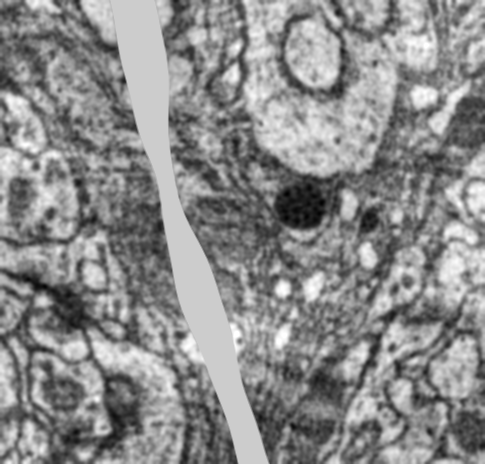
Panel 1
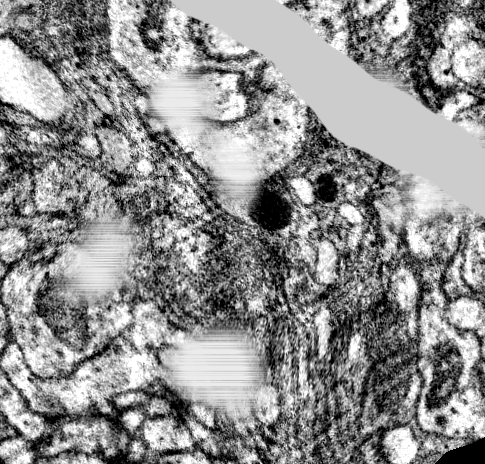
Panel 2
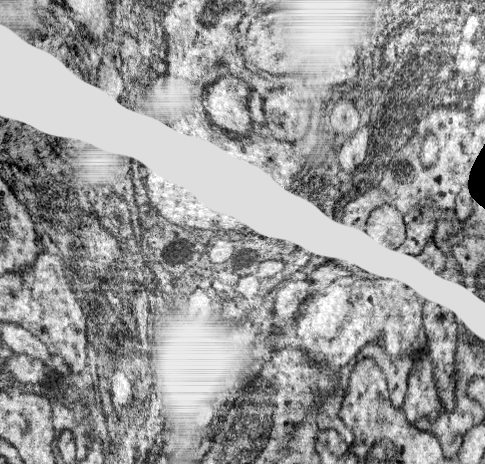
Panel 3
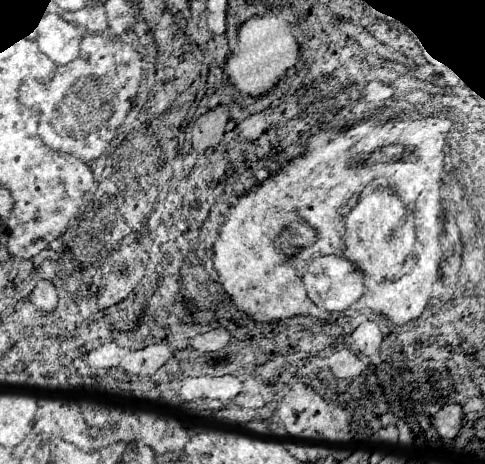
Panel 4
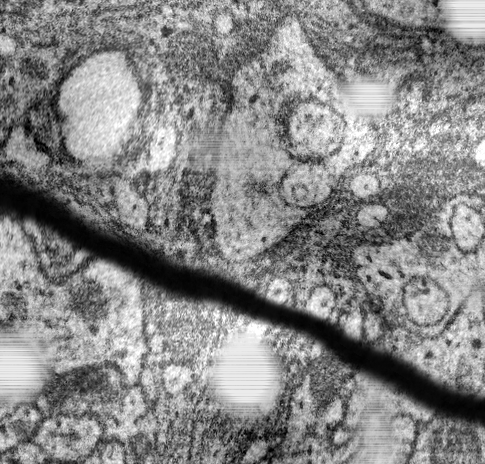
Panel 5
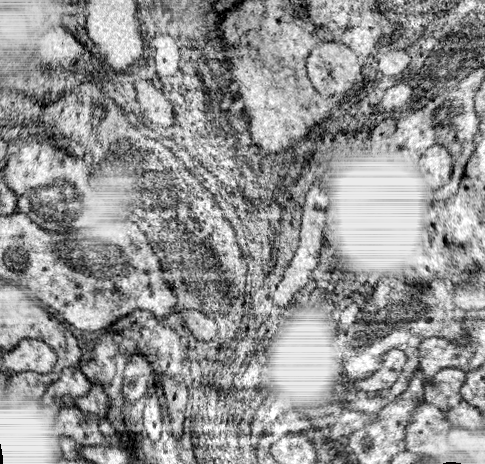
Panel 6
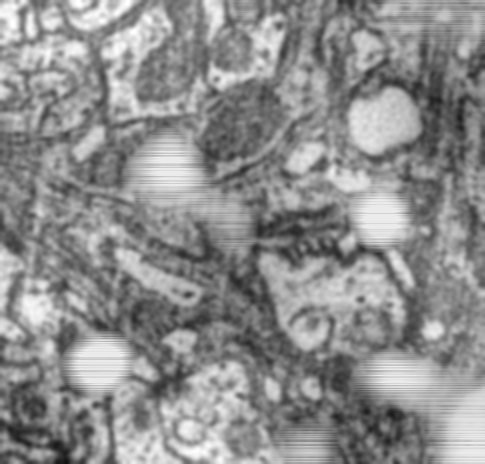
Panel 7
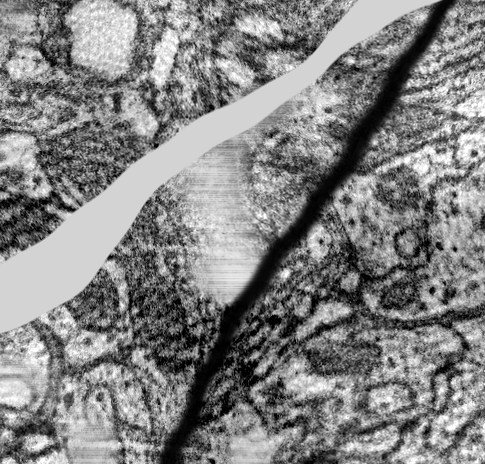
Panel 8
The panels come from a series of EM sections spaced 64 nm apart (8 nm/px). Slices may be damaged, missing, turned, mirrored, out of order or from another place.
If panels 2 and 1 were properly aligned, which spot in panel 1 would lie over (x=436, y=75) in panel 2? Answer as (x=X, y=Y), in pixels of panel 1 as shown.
(x=444, y=192)

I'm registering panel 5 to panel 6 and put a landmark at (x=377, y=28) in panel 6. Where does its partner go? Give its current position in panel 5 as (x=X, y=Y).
(x=351, y=150)

